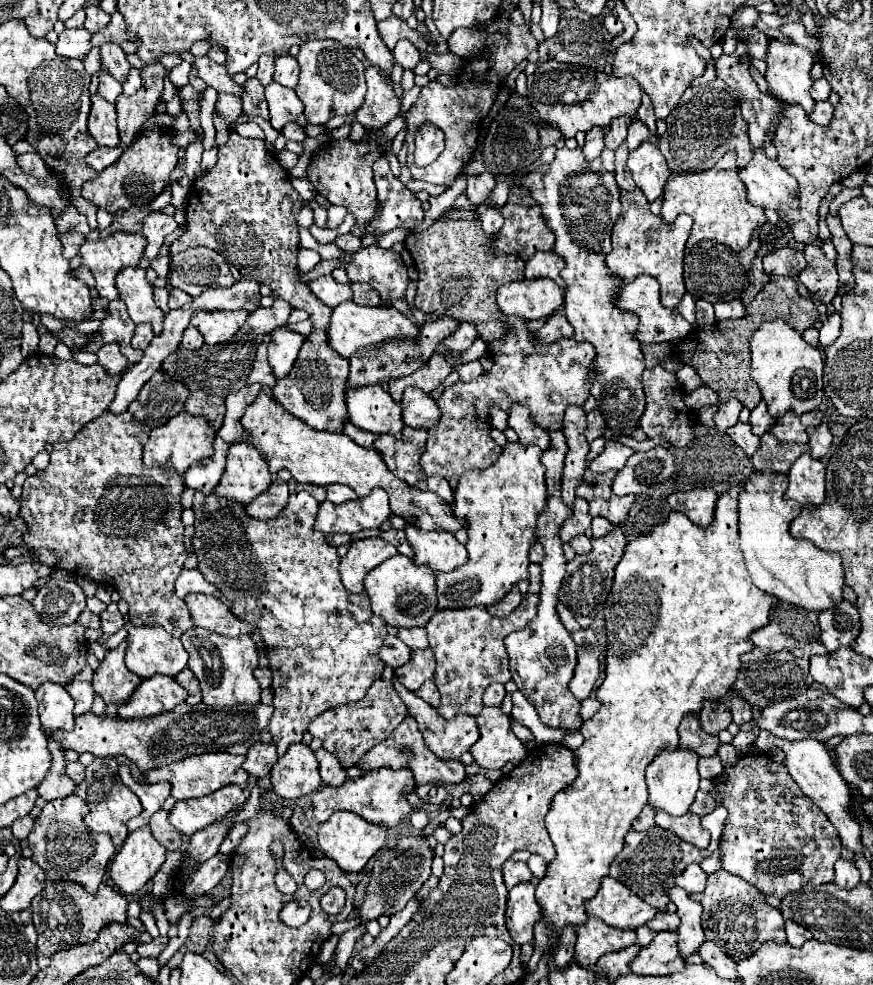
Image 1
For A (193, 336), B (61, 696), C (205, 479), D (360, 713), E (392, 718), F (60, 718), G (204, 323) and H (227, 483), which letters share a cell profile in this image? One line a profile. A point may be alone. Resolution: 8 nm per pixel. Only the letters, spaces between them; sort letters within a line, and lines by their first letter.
A
B F
C
D E
G
H

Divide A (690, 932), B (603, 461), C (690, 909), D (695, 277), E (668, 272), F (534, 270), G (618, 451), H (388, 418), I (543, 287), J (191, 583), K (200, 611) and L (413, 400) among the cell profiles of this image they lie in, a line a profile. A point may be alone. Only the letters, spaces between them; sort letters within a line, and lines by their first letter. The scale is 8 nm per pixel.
A C
B G
D
E
F
H
I
J
K
L

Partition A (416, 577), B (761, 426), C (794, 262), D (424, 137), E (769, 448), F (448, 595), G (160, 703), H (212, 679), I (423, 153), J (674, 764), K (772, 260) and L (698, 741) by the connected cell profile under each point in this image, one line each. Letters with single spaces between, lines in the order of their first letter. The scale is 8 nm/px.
A
B
C K
D I
E
F
G
H
J
L

